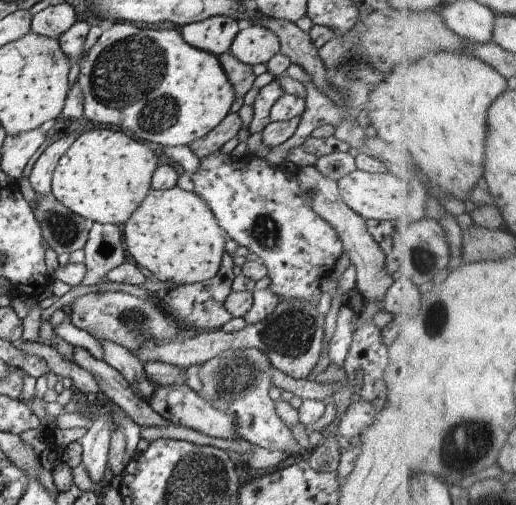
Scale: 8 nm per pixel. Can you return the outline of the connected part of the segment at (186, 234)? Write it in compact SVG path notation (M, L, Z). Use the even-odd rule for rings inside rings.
M177 185L169 190L153 190L141 201L133 216L121 226L126 250L135 262L147 268L155 278L162 282L174 282L176 285L193 285L213 278L225 254L225 236L209 205L195 191L183 190Z

